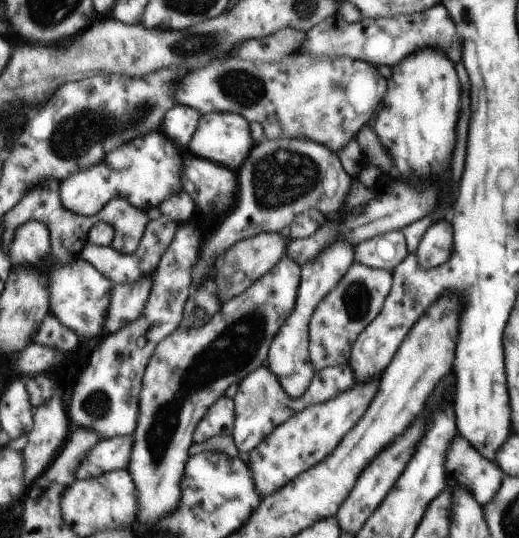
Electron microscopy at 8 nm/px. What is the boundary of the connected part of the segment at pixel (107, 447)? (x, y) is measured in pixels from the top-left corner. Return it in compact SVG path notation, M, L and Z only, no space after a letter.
M133 435L104 439L81 462L77 479L87 480L104 476L108 472L126 470L133 455L134 445Z

